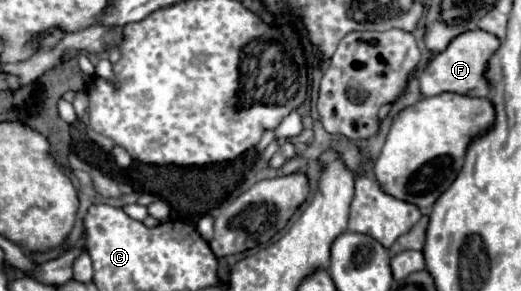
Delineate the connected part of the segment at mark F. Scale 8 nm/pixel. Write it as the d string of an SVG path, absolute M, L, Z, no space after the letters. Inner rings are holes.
M469 30L469 32L459 34L433 62L427 64L427 68L419 76L421 94L437 96L443 92L455 92L455 94L465 94L465 96L473 96L473 98L487 98L491 88L489 88L483 72L485 72L485 66L487 66L491 54L497 48L499 48L499 40L485 30Z

